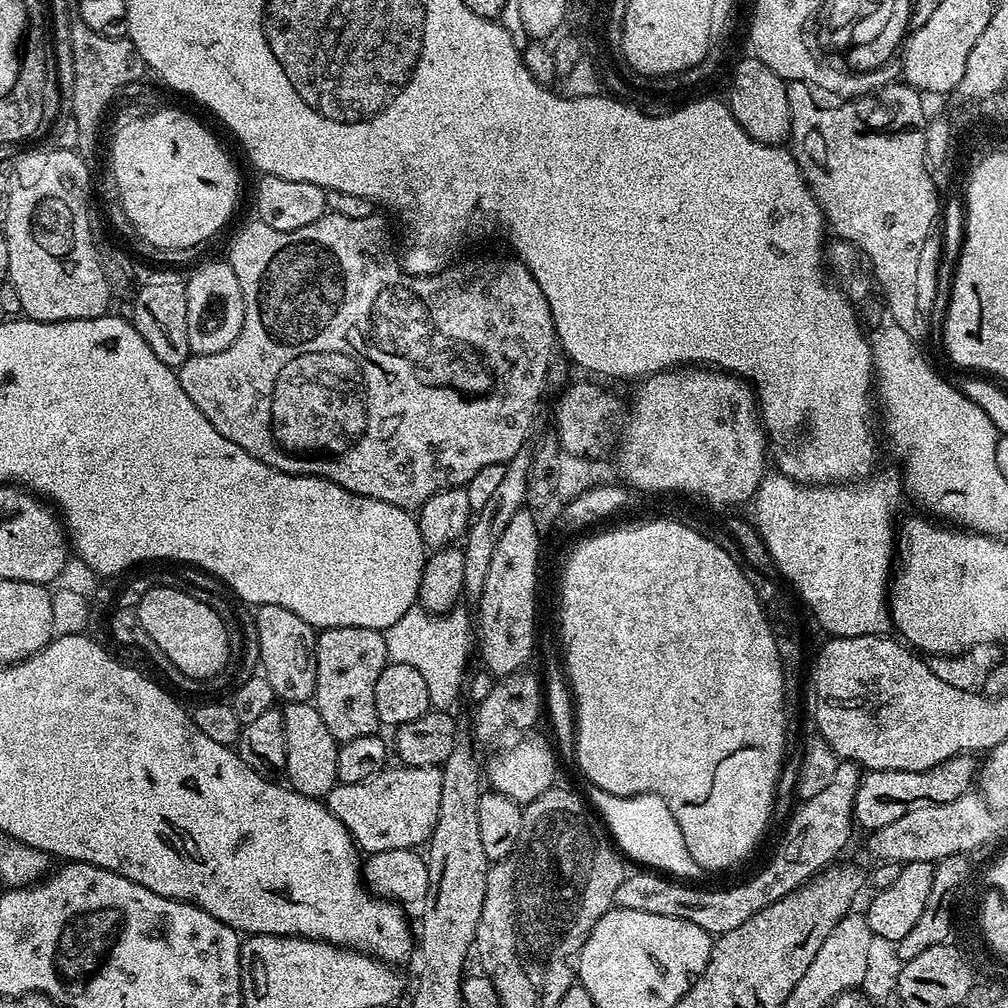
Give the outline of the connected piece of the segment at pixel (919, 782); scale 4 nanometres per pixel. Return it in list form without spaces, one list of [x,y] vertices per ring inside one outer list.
[[[961,754],[934,766],[930,770],[868,770],[860,777],[858,794],[854,794],[855,823],[867,830],[890,826],[894,818],[902,818],[908,808],[915,804],[941,804],[954,802],[954,798],[965,795],[974,784],[973,757]]]

